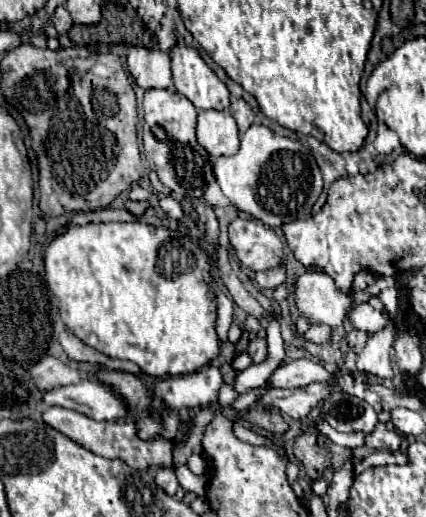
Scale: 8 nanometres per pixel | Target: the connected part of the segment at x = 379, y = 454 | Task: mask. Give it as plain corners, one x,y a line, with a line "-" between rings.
376,450
371,455
363,458
363,460
355,465
354,473
358,475
356,468
370,468
374,466
383,466
389,464
404,465
409,462
408,456
405,452
399,451
397,453
389,453
384,450

